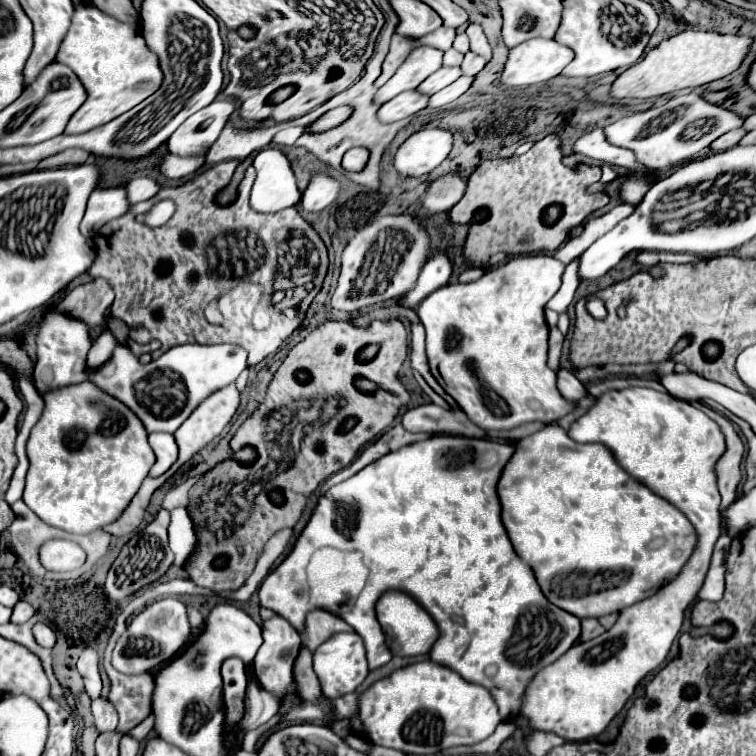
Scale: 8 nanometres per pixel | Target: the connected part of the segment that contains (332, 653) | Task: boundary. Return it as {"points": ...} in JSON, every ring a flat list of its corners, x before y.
{"points":[[339,632,339,634,331,636,329,640,325,640,313,652,313,670,315,670,315,674,321,682,321,690,323,690,325,698,333,700,333,698,339,698,343,694,353,692,369,674,361,636,355,634,355,632,351,632,351,634,349,632]]}

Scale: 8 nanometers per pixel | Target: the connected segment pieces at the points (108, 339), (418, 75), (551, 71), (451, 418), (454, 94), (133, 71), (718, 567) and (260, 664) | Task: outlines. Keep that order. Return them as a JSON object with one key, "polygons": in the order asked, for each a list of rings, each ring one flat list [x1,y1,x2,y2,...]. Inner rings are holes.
{"polygons":[[[111,330,101,332,101,336,93,342,91,350,87,352,87,368,95,370,95,368,103,366,111,358,115,346,117,346,117,340,115,340,113,332]],[[417,46,409,52,407,60,399,66,399,70,377,90,375,104,381,106,381,102,387,102,389,98,405,92,415,90,429,74,441,68,443,52,431,46]],[[533,38,527,42,521,42,519,46,509,50,509,58,505,62,505,68,501,72,501,84,513,86,513,88,527,88,531,84,543,84,555,76,561,74,561,70,573,60,573,50,567,46,557,44,555,40,545,38]],[[423,404,423,406,417,406,417,410,411,408,409,414,403,414,403,428,409,432,435,432,435,434,459,434,469,438,487,438,487,430,469,422,463,410,443,410,435,404]],[[461,76,461,78,457,78,453,84,449,84,449,86,445,86,443,90,431,94,427,106,429,106,429,108,443,108,443,106,451,104,453,100,457,100,457,98,471,86,471,82,473,82,471,76]],[[79,4,71,28,61,44,57,62,69,66,87,90,87,100,71,116,65,134,81,134,121,116,143,98,151,96,163,80,157,56,145,46,145,38,125,22,109,18,91,4]],[[721,534,719,540,717,540,717,544,715,544,715,552,713,552,711,566,709,566,709,572,705,576,703,588,699,592,701,600,711,600,711,602,721,600,723,590,725,590,723,574,725,574,725,558,727,558,729,546,731,546,731,538,727,534]],[[275,616,271,620,263,622,263,644,253,660,253,674,259,682,259,686,267,692,271,692,277,698,283,698,287,694,287,688,293,680,293,662,299,654,299,646,301,646,301,638,297,634,297,630,281,616]]]}

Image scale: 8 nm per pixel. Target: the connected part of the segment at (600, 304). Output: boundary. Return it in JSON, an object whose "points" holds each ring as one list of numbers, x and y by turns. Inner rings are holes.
{"points":[[591,297,587,302,586,308,591,316,598,320,604,319,605,314,607,314,604,301,599,298]]}

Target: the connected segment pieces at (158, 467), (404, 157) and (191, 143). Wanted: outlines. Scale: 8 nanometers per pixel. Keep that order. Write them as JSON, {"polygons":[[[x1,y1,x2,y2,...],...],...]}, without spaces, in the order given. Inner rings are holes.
{"polygons":[[[153,432,153,434,149,434,149,446,155,452,155,464,149,470,149,476,161,476,177,460,175,438,165,432]],[[419,130,411,134,395,152,393,168,401,176,423,176,437,168,451,152,453,134,449,130]],[[227,100,211,102,177,128,167,141,169,152,177,156,207,154,233,112,235,106]]]}

